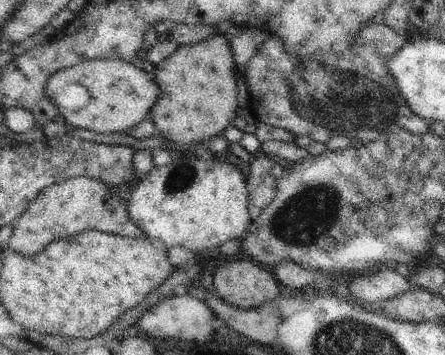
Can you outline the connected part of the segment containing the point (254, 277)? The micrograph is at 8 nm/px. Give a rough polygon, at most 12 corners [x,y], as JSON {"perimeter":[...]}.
{"perimeter":[[243,257],[217,268],[219,298],[250,309],[279,296],[275,276]]}

